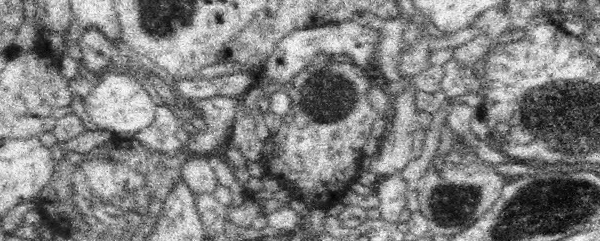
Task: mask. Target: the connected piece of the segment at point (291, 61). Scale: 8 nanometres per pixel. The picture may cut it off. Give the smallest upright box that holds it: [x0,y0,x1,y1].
[257,20,381,84]

